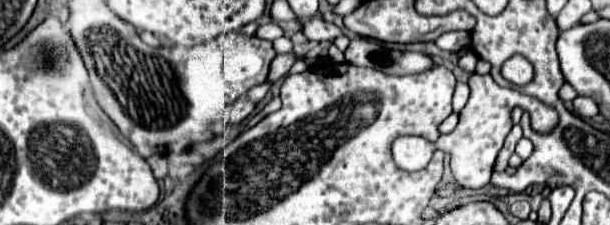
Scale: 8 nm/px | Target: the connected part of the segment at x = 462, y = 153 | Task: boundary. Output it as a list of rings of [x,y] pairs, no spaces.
[[[472,74],[468,80],[468,86],[472,92],[470,92],[468,104],[460,112],[460,122],[458,122],[456,130],[452,134],[442,134],[434,144],[436,144],[436,149],[450,154],[450,168],[460,186],[482,188],[490,182],[496,156],[504,144],[506,134],[510,132],[510,126],[512,126],[510,112],[514,106],[520,106],[522,110],[526,110],[530,115],[532,128],[536,128],[540,132],[556,126],[558,114],[554,114],[554,110],[550,106],[546,106],[534,98],[528,98],[526,94],[520,94],[518,90],[498,86],[490,74],[486,74],[486,76]]]

